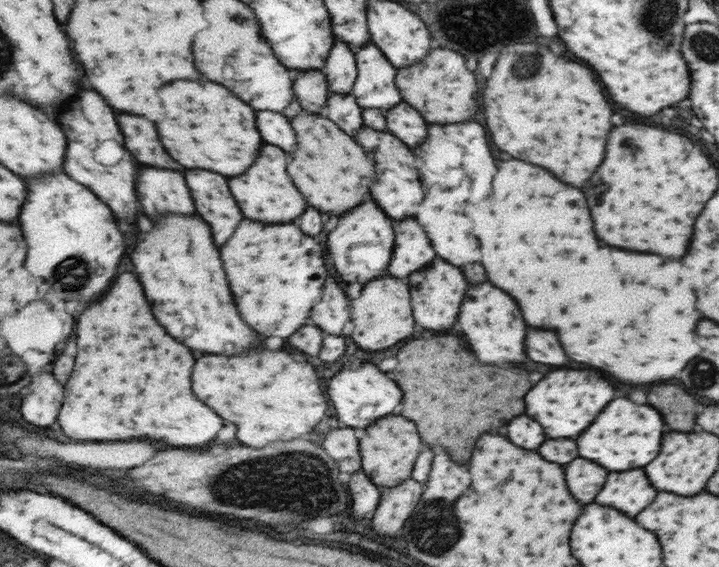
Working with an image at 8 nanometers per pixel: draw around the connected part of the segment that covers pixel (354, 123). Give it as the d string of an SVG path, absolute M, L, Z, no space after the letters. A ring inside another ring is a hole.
M329 92L329 108L327 108L327 118L337 124L339 128L345 128L345 132L349 132L349 136L355 136L357 130L361 130L363 122L361 122L361 108L355 104L353 96L339 96Z

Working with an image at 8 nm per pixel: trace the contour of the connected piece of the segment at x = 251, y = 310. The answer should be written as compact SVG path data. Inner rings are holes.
M243 220L231 242L223 246L225 270L233 280L241 314L263 336L287 338L305 324L311 306L319 300L327 276L323 248L313 238L301 234L293 224L259 224Z

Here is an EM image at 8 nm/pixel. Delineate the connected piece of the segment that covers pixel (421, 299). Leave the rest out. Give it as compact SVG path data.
M437 258L437 264L433 264L433 268L425 268L425 272L409 276L409 288L413 288L413 312L417 312L419 326L429 330L449 330L455 324L459 304L467 292L467 282L463 280L459 268Z

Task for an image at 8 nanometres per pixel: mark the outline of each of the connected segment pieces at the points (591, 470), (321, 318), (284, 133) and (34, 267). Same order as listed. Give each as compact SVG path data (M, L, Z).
M575 458L569 464L565 464L565 480L569 480L569 488L573 488L573 496L581 500L581 504L589 504L591 498L599 492L607 476L607 470L583 460Z
M329 278L329 288L325 288L325 300L317 304L317 312L313 312L313 324L321 328L327 334L341 336L341 330L345 322L349 320L347 308L347 298L343 290Z
M257 112L257 128L261 128L261 136L265 136L267 144L285 148L285 152L295 148L295 134L285 116L277 112Z
M53 174L41 180L29 180L29 204L25 204L25 212L21 212L21 226L25 238L29 240L29 256L27 268L33 276L45 278L49 284L63 284L61 296L65 300L89 302L101 298L117 278L117 268L125 254L125 236L119 230L111 208L101 202L87 186L75 182L67 174Z

